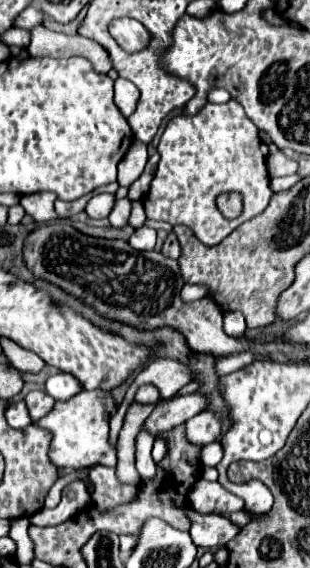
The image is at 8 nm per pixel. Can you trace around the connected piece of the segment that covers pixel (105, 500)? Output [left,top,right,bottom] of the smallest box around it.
[90,466,138,512]

